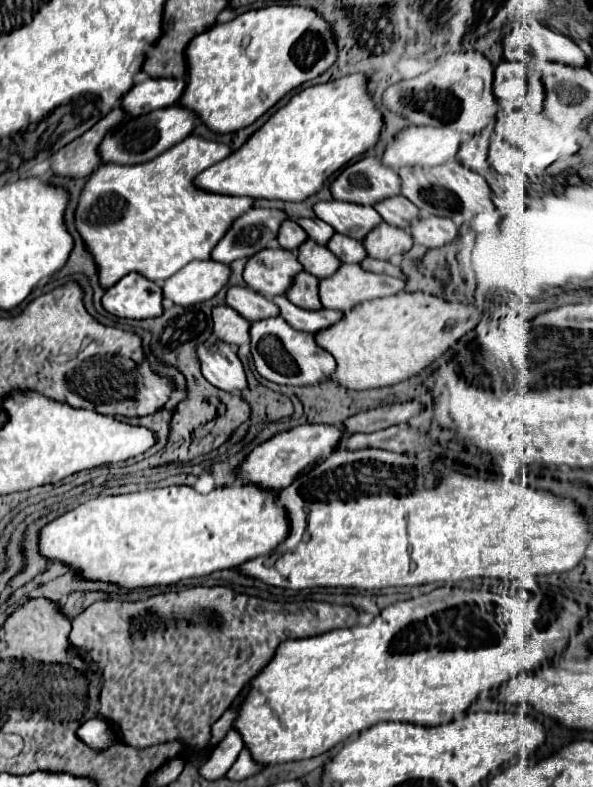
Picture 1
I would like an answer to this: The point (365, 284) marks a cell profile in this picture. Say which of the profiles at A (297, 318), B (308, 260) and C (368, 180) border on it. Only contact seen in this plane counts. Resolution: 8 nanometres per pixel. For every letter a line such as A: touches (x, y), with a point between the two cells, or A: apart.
A: touches (333, 308)
B: touches (331, 273)
C: apart

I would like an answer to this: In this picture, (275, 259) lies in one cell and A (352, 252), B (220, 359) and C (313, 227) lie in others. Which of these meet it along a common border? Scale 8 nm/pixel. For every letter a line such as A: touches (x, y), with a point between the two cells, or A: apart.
A: apart
B: apart
C: apart

